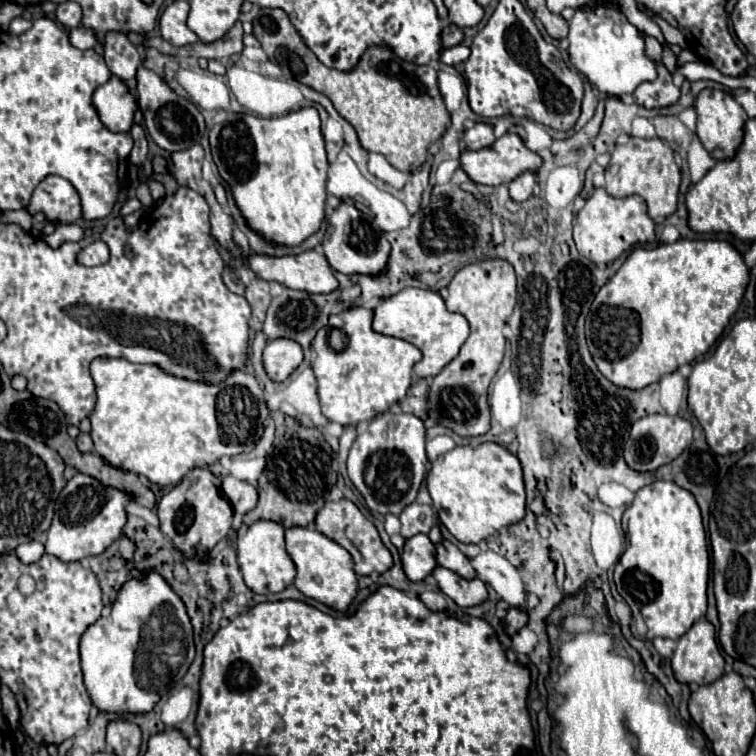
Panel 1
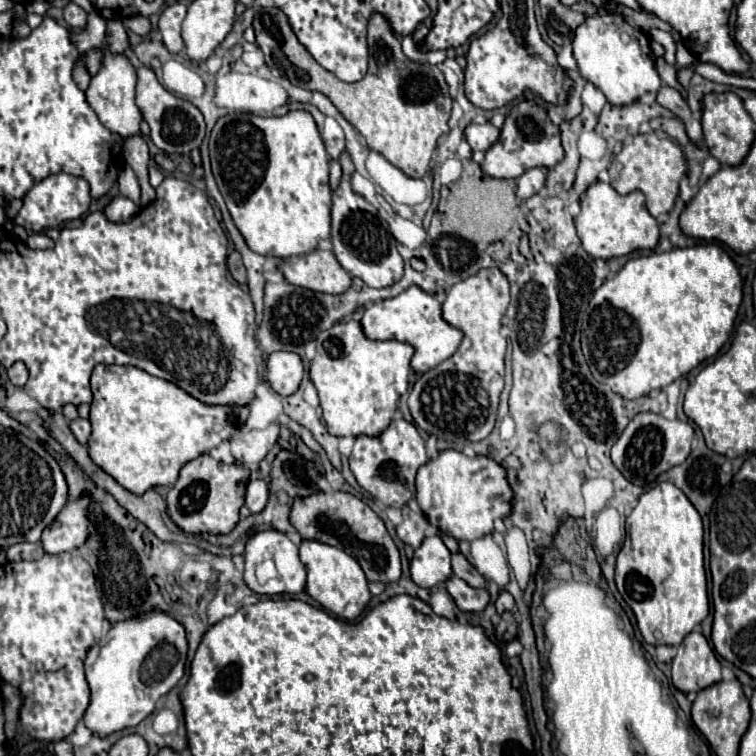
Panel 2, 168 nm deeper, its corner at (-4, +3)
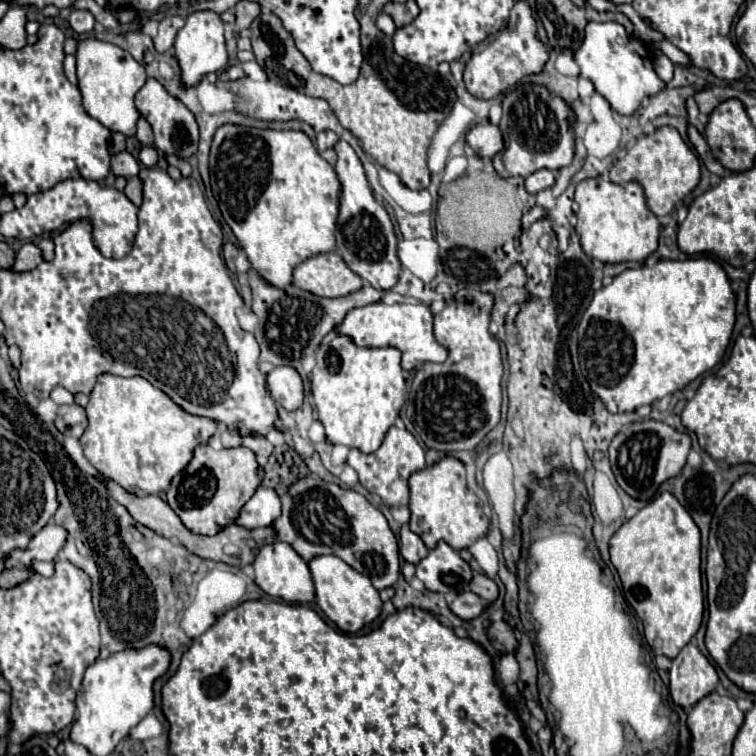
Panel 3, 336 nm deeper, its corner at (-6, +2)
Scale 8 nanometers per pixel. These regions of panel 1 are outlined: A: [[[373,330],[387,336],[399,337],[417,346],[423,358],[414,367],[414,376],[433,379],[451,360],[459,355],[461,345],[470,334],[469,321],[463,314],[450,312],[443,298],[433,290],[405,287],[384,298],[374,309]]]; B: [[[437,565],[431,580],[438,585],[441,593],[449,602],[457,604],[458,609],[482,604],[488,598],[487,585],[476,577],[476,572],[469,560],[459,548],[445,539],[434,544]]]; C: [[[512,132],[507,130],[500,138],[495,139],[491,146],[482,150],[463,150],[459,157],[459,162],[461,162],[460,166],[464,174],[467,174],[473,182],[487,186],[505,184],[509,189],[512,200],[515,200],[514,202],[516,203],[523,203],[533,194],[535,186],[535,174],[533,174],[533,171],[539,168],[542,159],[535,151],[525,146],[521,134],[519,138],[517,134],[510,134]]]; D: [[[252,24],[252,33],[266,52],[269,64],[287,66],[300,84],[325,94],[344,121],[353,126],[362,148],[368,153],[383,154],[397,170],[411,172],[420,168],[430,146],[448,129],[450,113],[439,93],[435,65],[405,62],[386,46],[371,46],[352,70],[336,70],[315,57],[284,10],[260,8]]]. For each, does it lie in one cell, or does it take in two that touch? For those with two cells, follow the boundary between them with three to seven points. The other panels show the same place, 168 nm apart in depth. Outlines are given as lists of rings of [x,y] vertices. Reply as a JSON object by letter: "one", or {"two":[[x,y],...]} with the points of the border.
{"A":"one","B":{"two":[[437,565],[452,569],[462,577],[476,577]]},"C":{"two":[[532,171],[530,169],[522,171],[505,184]]},"D":"one"}

